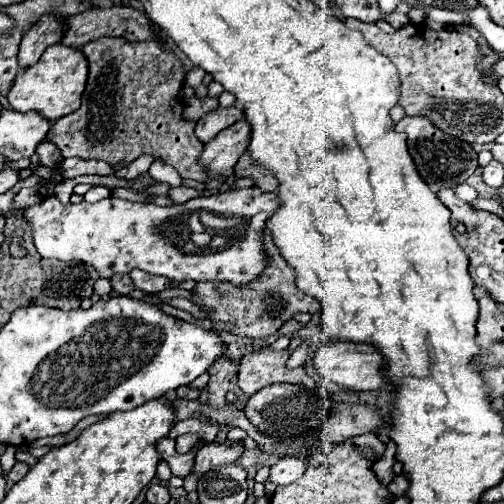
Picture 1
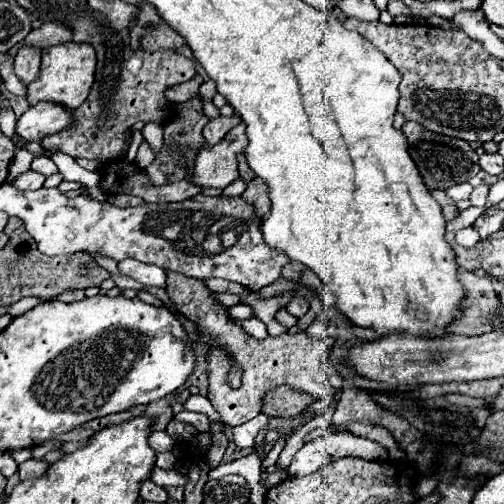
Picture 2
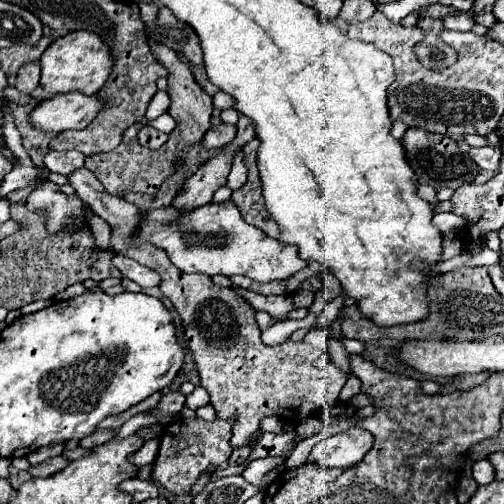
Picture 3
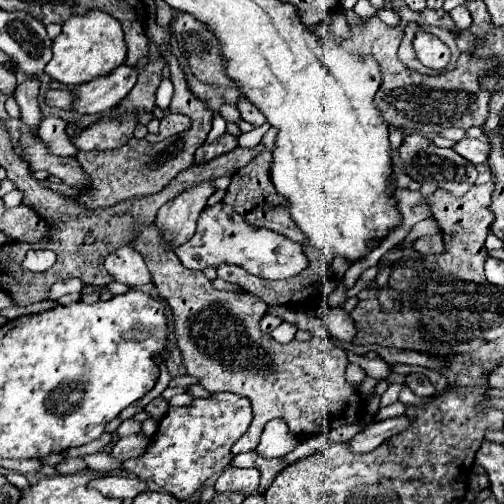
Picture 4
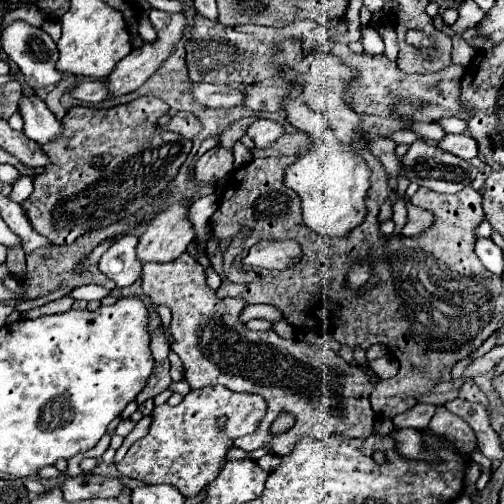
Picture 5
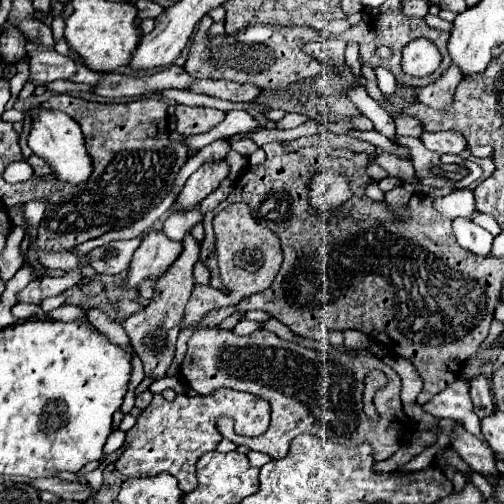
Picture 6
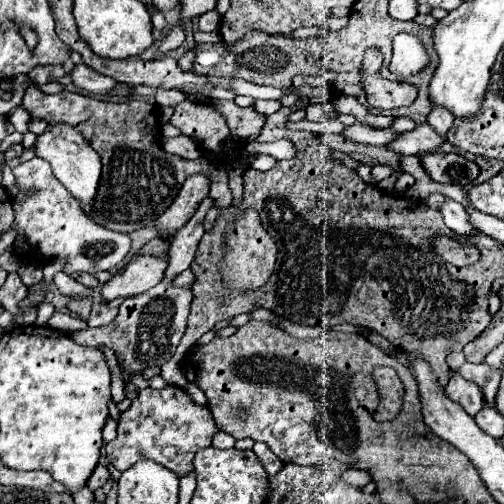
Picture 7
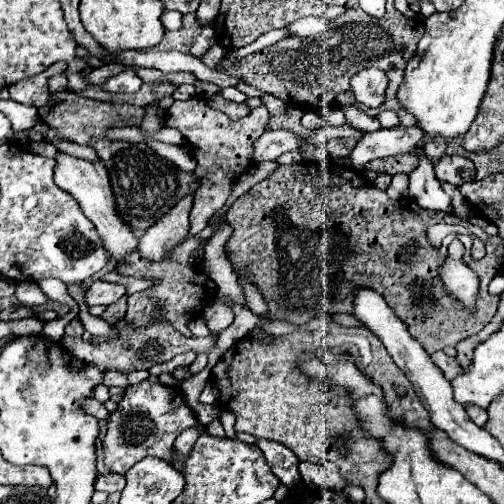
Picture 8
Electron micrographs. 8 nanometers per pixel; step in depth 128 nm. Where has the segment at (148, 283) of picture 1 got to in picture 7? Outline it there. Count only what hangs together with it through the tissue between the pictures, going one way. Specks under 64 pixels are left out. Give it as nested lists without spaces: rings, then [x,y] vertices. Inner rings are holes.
[[[34,156],[32,160],[16,166],[14,170],[16,182],[20,186],[20,194],[12,198],[14,208],[14,228],[18,228],[18,234],[26,236],[30,244],[30,254],[38,254],[40,262],[50,262],[56,258],[66,258],[64,272],[88,272],[96,274],[100,270],[112,270],[116,268],[126,254],[130,252],[130,236],[106,230],[98,224],[94,224],[84,212],[80,210],[74,196],[60,186],[56,176],[52,174],[50,164],[44,158]],[[34,188],[34,194],[28,194],[26,190]]]

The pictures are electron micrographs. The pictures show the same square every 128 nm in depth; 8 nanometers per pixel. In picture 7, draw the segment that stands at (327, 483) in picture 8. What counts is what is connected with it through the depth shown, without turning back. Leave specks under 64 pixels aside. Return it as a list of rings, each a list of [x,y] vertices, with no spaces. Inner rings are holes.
[[[356,468],[348,470],[348,474],[342,474],[342,476],[344,476],[344,482],[348,482],[350,486],[366,486],[372,480],[368,470],[356,470]]]

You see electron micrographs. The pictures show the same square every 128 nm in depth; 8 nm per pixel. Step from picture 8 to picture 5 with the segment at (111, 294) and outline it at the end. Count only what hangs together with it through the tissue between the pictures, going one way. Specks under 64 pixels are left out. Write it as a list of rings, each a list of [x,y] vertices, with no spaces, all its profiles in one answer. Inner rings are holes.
[[[192,200],[174,202],[160,210],[156,218],[148,224],[146,232],[138,242],[138,258],[146,262],[170,262],[186,252],[188,244],[194,240],[196,232],[188,220],[188,208]]]

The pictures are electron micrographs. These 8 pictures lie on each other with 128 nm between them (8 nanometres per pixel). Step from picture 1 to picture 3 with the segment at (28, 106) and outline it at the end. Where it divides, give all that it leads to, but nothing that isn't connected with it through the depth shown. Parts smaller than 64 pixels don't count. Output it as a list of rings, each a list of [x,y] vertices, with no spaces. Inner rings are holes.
[[[76,30],[76,32],[70,32],[66,36],[56,38],[46,48],[46,52],[40,56],[40,66],[42,66],[40,86],[50,96],[54,96],[54,94],[66,94],[66,92],[82,92],[86,96],[92,96],[108,80],[112,64],[114,62],[110,58],[110,50],[100,40],[100,36],[96,36],[94,32]]]

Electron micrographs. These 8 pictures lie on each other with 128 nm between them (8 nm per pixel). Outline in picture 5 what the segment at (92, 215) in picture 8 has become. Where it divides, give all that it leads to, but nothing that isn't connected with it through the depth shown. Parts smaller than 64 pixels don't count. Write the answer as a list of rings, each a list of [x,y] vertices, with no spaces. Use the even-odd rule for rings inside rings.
[[[36,94],[22,96],[18,100],[18,108],[24,120],[24,134],[30,140],[38,144],[48,144],[62,132],[62,122],[56,120],[56,116],[48,110],[44,100]]]

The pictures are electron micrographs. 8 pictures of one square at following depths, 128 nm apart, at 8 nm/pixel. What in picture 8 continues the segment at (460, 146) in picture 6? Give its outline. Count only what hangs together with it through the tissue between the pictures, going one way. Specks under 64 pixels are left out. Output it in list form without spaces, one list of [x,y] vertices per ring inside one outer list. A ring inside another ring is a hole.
[[[398,126],[390,130],[382,128],[378,132],[368,132],[350,154],[352,168],[362,170],[366,162],[374,158],[386,158],[386,156],[412,152],[412,148],[416,148],[416,144],[420,144],[422,138],[424,138],[424,132],[420,132],[420,128],[416,126],[412,128]]]

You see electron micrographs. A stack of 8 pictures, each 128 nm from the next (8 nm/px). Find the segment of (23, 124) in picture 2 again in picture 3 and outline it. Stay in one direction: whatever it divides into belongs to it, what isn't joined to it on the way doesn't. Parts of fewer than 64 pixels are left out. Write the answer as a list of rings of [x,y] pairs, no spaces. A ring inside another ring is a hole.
[[[80,92],[60,94],[42,100],[30,114],[30,124],[40,132],[64,132],[80,130],[100,112],[102,100],[98,96],[84,96]]]

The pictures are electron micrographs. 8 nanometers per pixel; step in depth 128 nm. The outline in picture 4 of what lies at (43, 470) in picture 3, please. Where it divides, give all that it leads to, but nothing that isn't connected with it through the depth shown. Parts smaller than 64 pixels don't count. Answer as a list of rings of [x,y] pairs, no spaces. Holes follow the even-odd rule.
[[[66,458],[56,466],[56,472],[58,474],[76,474],[76,472],[86,470],[86,468],[88,466],[86,466],[86,462],[82,458]]]

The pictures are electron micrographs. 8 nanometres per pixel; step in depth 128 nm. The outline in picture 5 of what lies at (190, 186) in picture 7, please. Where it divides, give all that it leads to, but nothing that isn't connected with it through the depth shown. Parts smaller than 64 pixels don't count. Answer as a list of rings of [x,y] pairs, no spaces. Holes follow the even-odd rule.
[[[216,146],[198,158],[194,176],[198,182],[210,186],[216,182],[214,178],[224,178],[234,170],[232,162],[234,162],[232,150],[224,148],[224,146]]]

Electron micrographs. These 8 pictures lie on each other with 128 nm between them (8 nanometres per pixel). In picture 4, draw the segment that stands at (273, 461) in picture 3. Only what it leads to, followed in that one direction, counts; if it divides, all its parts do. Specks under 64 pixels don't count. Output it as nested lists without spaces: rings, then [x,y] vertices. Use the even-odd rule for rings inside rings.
[[[230,466],[216,480],[214,488],[218,492],[242,490],[248,496],[254,496],[254,494],[258,494],[258,482],[260,482],[260,472],[256,468],[232,468]]]

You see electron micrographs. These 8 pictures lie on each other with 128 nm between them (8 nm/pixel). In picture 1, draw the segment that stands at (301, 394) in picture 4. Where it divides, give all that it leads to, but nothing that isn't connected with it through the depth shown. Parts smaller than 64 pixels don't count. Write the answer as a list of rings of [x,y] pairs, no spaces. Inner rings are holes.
[[[262,348],[260,352],[246,354],[242,358],[242,370],[240,370],[240,390],[244,394],[254,394],[264,386],[270,386],[274,382],[292,382],[292,384],[302,384],[308,388],[316,388],[316,382],[306,376],[304,368],[288,370],[286,360],[288,360],[288,350],[282,352],[272,352]]]

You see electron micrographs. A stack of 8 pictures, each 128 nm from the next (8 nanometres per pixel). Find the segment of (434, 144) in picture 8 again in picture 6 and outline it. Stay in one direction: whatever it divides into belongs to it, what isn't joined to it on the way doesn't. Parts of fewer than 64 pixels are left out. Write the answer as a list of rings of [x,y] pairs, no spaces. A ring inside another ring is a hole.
[[[450,64],[446,68],[446,72],[434,84],[416,88],[416,98],[418,98],[418,102],[422,102],[430,108],[448,110],[452,106],[452,96],[454,96],[456,86],[460,84],[460,80],[462,80],[460,68],[456,68],[456,64]]]

